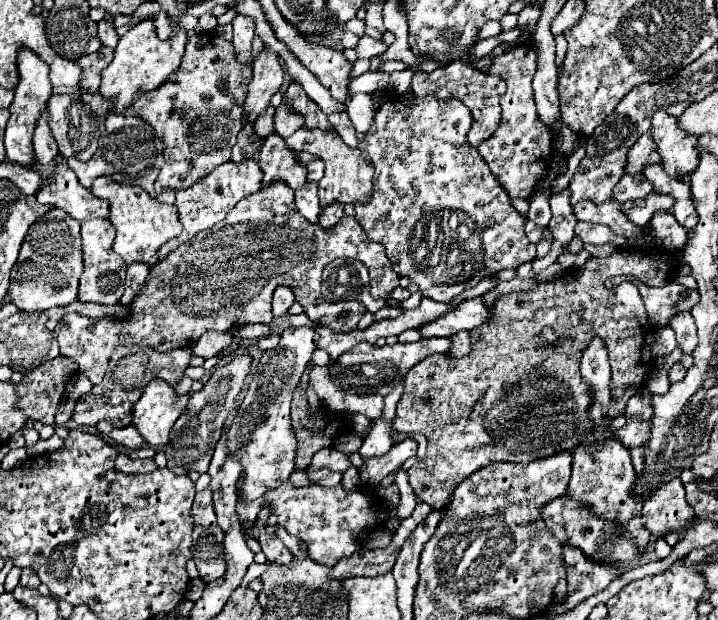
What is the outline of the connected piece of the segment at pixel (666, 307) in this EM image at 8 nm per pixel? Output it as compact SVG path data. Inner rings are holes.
M615 276L605 282L607 288L619 286L623 280L631 280L639 286L641 296L645 298L645 304L651 304L651 324L657 328L663 328L669 324L669 320L679 312L689 312L699 302L699 292L685 288L677 282L669 282L665 288L649 288L643 282L635 280L633 276Z

